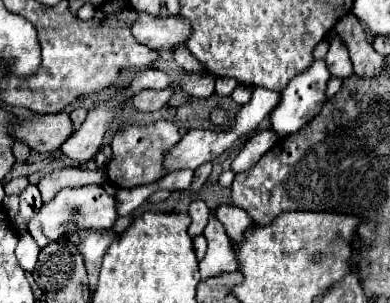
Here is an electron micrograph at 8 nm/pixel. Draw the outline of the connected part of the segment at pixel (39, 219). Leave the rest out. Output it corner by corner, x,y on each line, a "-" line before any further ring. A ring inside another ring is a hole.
81,186
81,188
65,188
61,190
49,204
43,204
39,214
29,222
29,234
35,238
39,248
57,240
69,230
85,230
85,228
101,228
111,230
117,222
117,198
107,194
103,186

